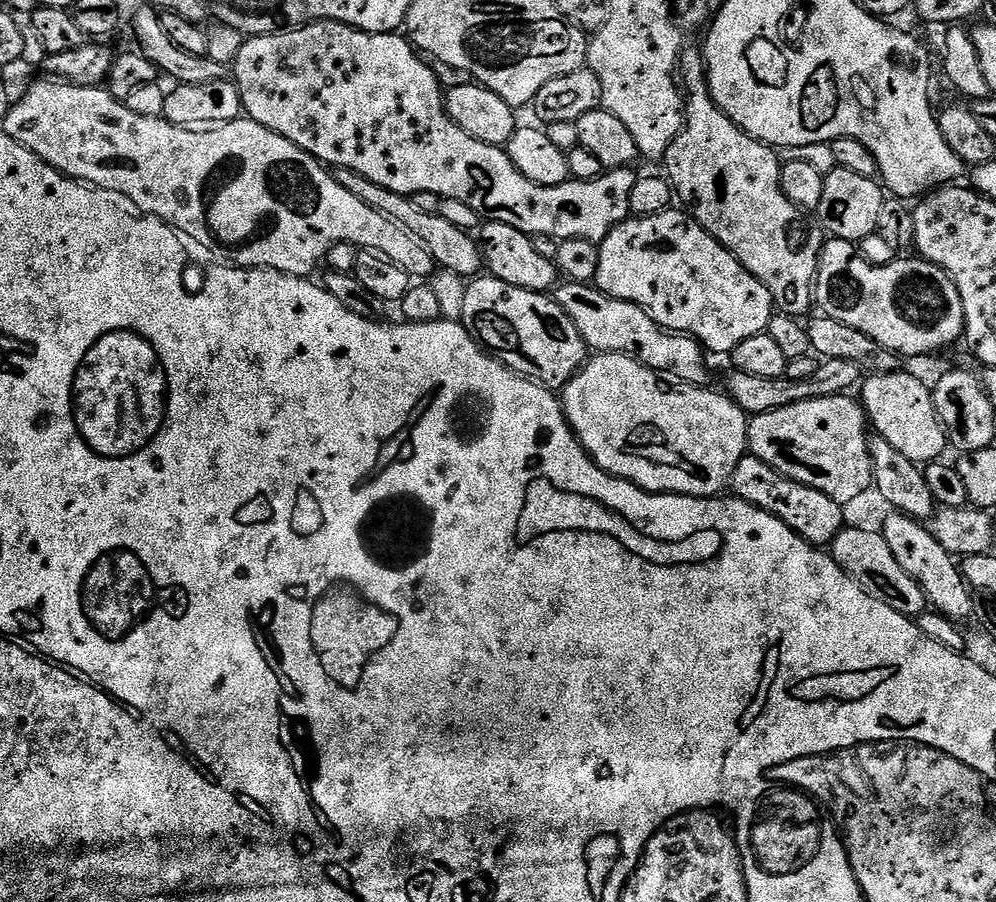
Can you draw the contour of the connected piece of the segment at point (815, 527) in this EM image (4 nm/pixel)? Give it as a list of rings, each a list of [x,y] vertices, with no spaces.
[[[751,454],[744,455],[738,466],[734,466],[730,492],[733,497],[753,504],[755,508],[773,512],[779,520],[786,522],[786,526],[790,526],[790,530],[797,532],[815,548],[827,549],[835,536],[846,527],[845,509],[838,501],[822,494],[822,490],[814,490],[802,482],[781,476],[766,462]]]

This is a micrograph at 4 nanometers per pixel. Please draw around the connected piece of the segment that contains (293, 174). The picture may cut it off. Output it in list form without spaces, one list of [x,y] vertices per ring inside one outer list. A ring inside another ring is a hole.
[[[59,78],[43,79],[44,80],[34,81],[21,96],[18,96],[18,99],[13,103],[12,109],[9,110],[6,114],[6,118],[2,121],[2,131],[10,138],[14,138],[14,142],[26,146],[26,150],[38,154],[38,158],[42,158],[50,166],[54,166],[63,176],[71,176],[73,180],[82,180],[86,184],[122,194],[125,201],[127,201],[133,209],[139,210],[145,216],[156,216],[169,226],[174,222],[178,222],[178,218],[182,220],[184,198],[194,198],[196,188],[198,188],[198,184],[200,184],[200,196],[198,196],[200,200],[198,200],[198,204],[206,204],[208,200],[222,200],[222,204],[220,204],[220,210],[222,210],[222,212],[218,212],[218,214],[222,214],[222,216],[211,216],[210,219],[208,219],[208,231],[215,239],[217,236],[217,238],[224,243],[222,248],[225,253],[236,252],[236,250],[246,250],[246,248],[254,246],[254,244],[256,244],[256,226],[260,228],[260,240],[266,238],[268,234],[272,236],[272,232],[274,232],[274,228],[276,228],[276,224],[278,224],[278,218],[280,218],[280,224],[278,224],[278,230],[276,230],[278,234],[276,234],[276,236],[280,236],[280,232],[284,234],[284,246],[286,246],[286,252],[284,252],[284,254],[286,254],[286,256],[284,256],[283,275],[285,276],[311,277],[308,275],[315,270],[316,263],[319,262],[320,264],[321,261],[325,259],[328,250],[336,243],[352,243],[360,250],[380,252],[390,262],[402,266],[402,270],[406,270],[406,274],[409,278],[428,278],[432,276],[434,265],[432,263],[430,250],[426,250],[426,246],[422,246],[422,242],[418,242],[418,238],[414,238],[414,234],[410,234],[410,230],[406,230],[398,222],[394,222],[390,218],[378,214],[378,210],[366,206],[366,202],[358,202],[358,198],[354,198],[354,194],[350,194],[350,190],[346,190],[346,186],[339,184],[338,181],[336,181],[335,175],[333,175],[325,165],[314,159],[306,150],[294,146],[294,142],[290,142],[278,134],[274,134],[274,130],[266,130],[266,126],[262,126],[258,122],[247,118],[232,120],[229,124],[208,126],[203,130],[180,128],[178,125],[171,124],[170,121],[159,116],[148,118],[142,114],[134,114],[134,110],[130,110],[124,105],[124,101],[116,99],[116,97],[108,91],[107,87],[97,86],[95,88],[87,88],[86,86],[67,83]],[[228,154],[234,154],[234,156],[244,158],[244,174],[238,178],[236,184],[232,184],[232,186],[228,188],[228,192],[224,192],[224,196],[202,196],[202,176],[204,176],[204,174],[218,172],[218,170],[222,170],[222,168],[226,168],[226,166],[238,166],[238,162],[234,164],[234,156],[228,156]]]

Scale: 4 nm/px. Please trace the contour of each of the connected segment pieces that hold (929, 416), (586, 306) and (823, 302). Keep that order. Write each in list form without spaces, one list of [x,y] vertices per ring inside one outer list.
[[[901,370],[869,375],[863,381],[863,388],[862,407],[875,435],[886,438],[886,442],[890,442],[894,450],[906,454],[906,458],[921,466],[939,461],[943,457],[940,455],[944,448],[949,447],[948,435],[934,410],[929,385],[924,385],[907,370]]]
[[[588,282],[561,283],[555,289],[554,298],[558,302],[558,306],[562,306],[562,310],[566,310],[566,314],[570,314],[570,322],[574,322],[574,326],[578,326],[578,332],[582,334],[589,349],[595,350],[597,353],[617,352],[623,356],[633,356],[639,364],[644,364],[661,374],[667,374],[673,368],[674,371],[680,372],[679,379],[684,382],[703,381],[700,379],[704,376],[706,352],[700,341],[695,340],[692,336],[685,336],[682,332],[669,332],[667,328],[654,322],[654,318],[650,318],[650,314],[644,308],[639,308],[637,304],[607,296],[605,292],[601,292],[599,288]]]
[[[825,239],[816,267],[815,307],[820,307],[819,311],[823,315],[838,322],[846,322],[846,326],[854,326],[854,330],[866,334],[874,342],[890,349],[901,358],[928,356],[931,352],[940,352],[943,348],[950,347],[956,339],[959,341],[963,337],[962,294],[958,294],[958,286],[954,286],[946,270],[923,258],[915,259],[897,258],[886,266],[874,266],[858,254],[857,245],[853,241]]]

